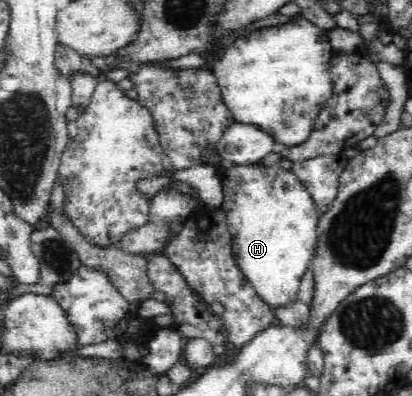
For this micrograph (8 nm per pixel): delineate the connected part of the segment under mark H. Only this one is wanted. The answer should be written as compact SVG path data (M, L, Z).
M261 163L228 164L221 167L220 176L223 203L218 209L223 210L226 215L236 264L240 266L251 286L256 287L260 298L274 309L293 303L298 299L301 277L307 271L317 245L320 214L312 194L305 189L295 172L279 166L261 166Z

